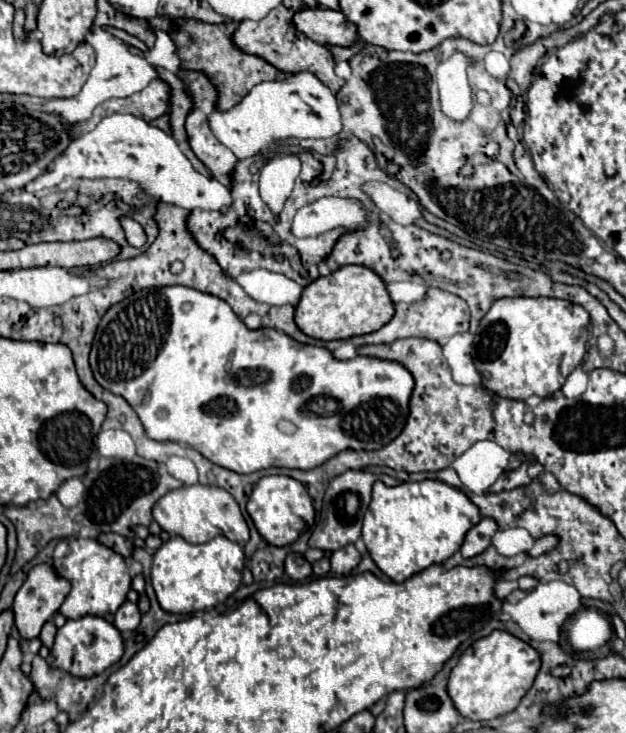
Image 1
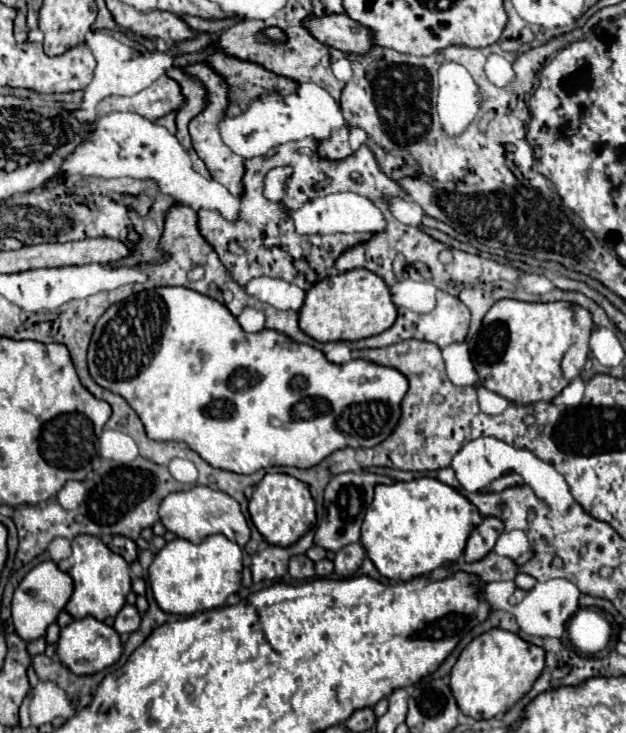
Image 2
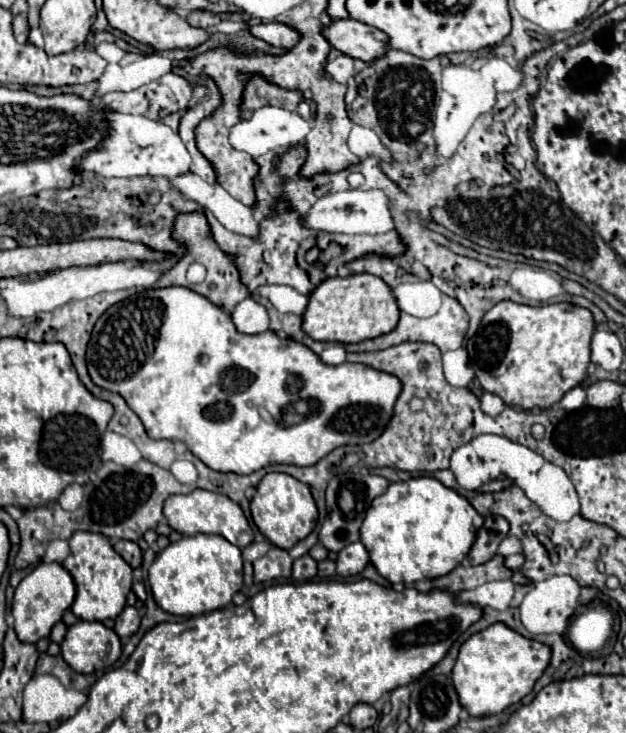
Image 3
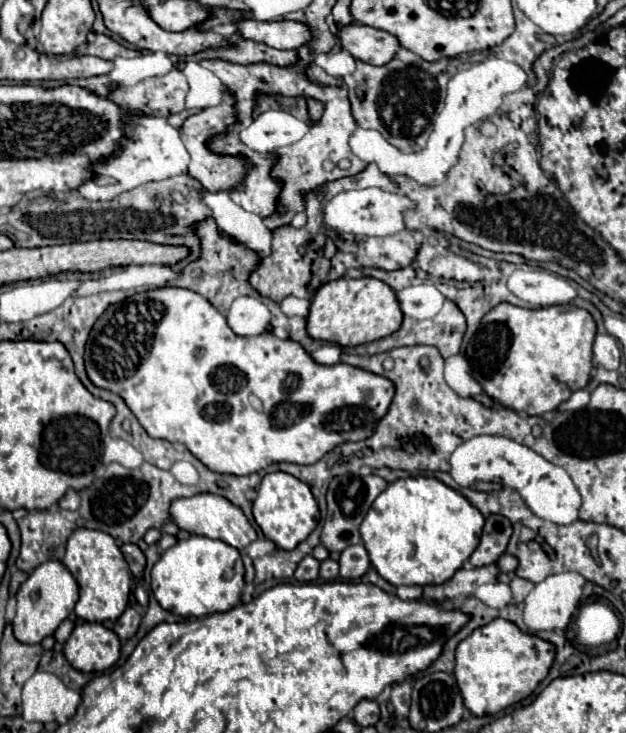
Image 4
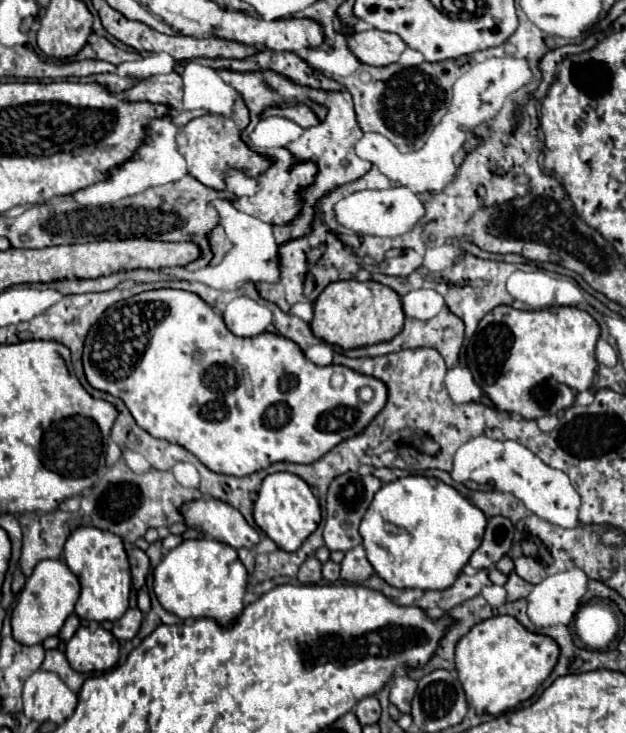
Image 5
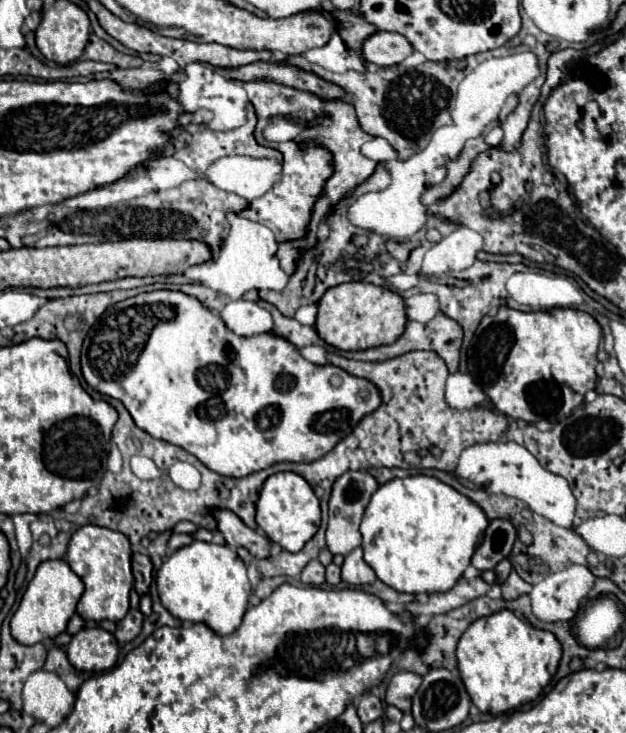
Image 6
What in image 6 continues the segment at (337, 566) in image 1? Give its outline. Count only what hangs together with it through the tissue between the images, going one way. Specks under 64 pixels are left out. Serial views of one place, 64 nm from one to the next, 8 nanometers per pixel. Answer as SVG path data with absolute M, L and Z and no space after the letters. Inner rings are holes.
M362 548L352 550L342 564L342 580L352 584L352 586L366 586L376 580L374 570L364 562L362 558Z

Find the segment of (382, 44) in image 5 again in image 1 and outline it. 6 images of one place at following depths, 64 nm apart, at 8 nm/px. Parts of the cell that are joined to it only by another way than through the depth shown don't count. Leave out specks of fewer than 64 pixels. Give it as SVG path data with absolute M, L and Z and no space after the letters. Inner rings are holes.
M302 10L294 16L294 26L312 38L318 44L334 44L342 48L350 48L358 42L356 26L350 20L344 20L342 12L336 10Z

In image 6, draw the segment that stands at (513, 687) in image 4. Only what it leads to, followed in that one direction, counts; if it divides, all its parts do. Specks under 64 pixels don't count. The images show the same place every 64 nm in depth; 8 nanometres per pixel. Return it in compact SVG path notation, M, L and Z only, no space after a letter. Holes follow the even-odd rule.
M494 612L472 622L456 648L458 670L474 706L480 712L502 714L534 702L558 670L562 648L556 636L540 630L514 612Z

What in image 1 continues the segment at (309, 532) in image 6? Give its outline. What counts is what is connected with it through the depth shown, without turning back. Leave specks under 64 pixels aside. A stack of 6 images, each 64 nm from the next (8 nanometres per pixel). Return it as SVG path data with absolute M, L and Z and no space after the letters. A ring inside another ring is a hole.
M264 476L252 490L246 506L256 530L260 536L274 546L288 546L298 536L314 524L314 506L312 498L308 496L308 490L302 482L290 478L290 476Z

